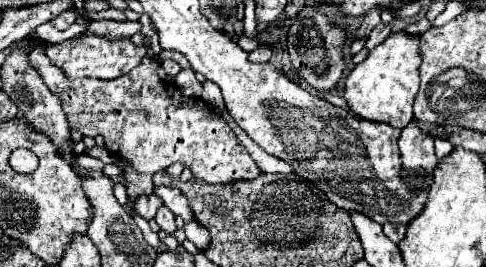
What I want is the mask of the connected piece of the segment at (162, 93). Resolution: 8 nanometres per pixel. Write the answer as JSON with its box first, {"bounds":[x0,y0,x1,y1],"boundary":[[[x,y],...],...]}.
{"bounds":[29,46,262,206],"boundary":[[[42,46],[29,53],[29,60],[36,64],[50,92],[62,100],[70,128],[92,138],[96,134],[104,136],[108,150],[130,164],[126,168],[130,206],[134,206],[132,202],[136,196],[152,194],[152,174],[174,162],[182,162],[194,178],[208,184],[254,180],[262,174],[246,148],[236,140],[228,122],[206,102],[182,96],[174,84],[168,86],[158,76],[156,60],[144,58],[128,76],[116,80],[64,80],[60,70],[52,68],[50,60],[44,58]]]}

